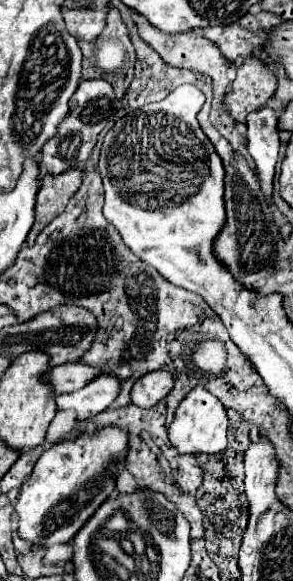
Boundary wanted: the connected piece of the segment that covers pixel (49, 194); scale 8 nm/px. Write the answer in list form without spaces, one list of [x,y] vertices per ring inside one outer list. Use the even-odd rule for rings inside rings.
[[[70,169],[70,171],[64,171],[60,175],[46,175],[42,179],[40,191],[36,195],[36,221],[28,233],[28,239],[26,239],[28,247],[34,245],[38,233],[54,217],[58,217],[64,211],[68,199],[78,191],[80,183],[82,183],[82,171],[80,169]]]

